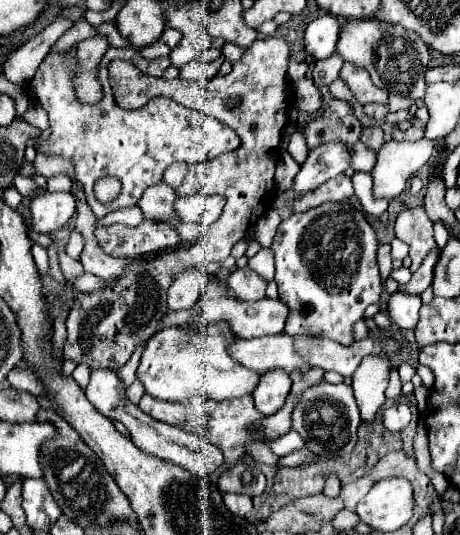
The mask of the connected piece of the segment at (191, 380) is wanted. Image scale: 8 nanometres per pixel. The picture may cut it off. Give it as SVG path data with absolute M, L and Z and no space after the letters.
M209 323L207 331L189 331L187 327L175 327L155 333L147 341L147 349L137 369L139 381L149 395L163 401L187 401L191 397L211 397L215 401L241 399L251 395L261 381L261 373L241 367L229 355L229 339L235 339L229 331L229 323Z

